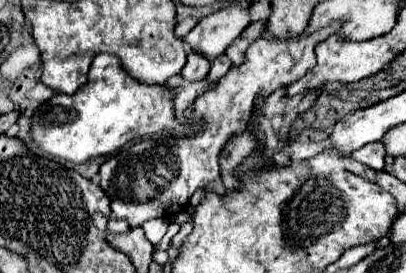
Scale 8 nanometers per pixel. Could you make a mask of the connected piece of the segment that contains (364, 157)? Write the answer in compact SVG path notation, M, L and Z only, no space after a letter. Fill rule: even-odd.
M378 141L378 143L368 143L368 145L364 145L362 149L354 151L350 157L352 157L354 161L360 161L360 163L372 167L372 169L382 171L382 169L384 169L384 155L386 155L386 153L384 153L384 145L382 145L382 141Z

